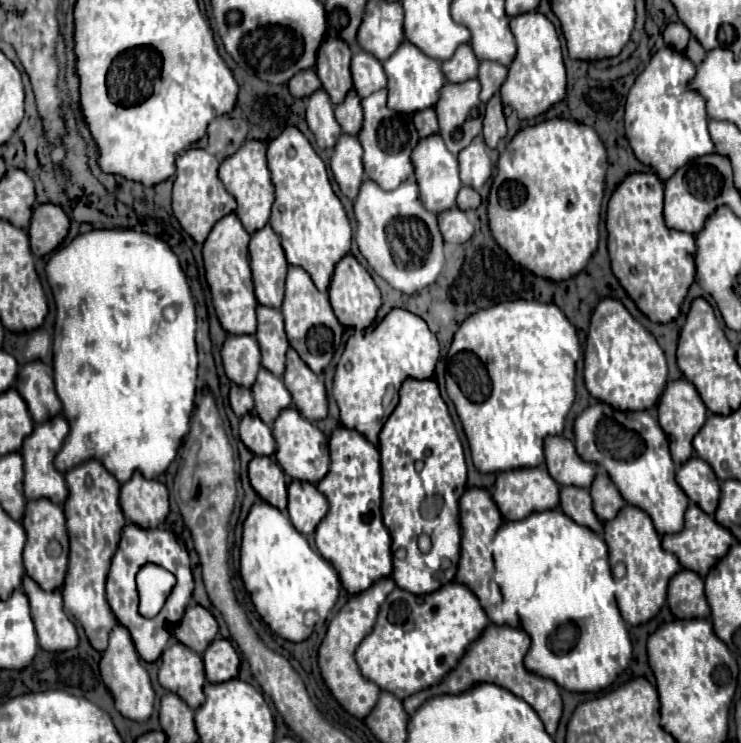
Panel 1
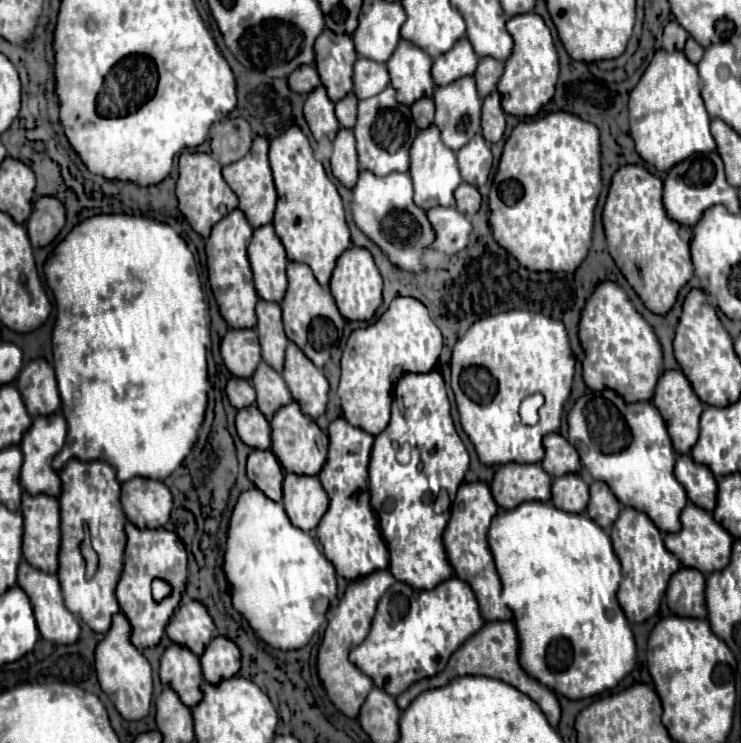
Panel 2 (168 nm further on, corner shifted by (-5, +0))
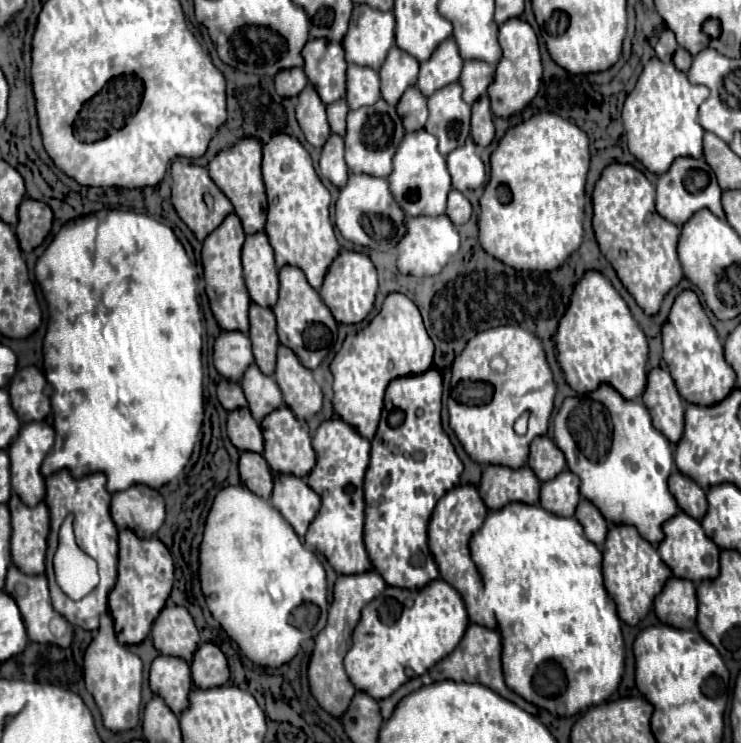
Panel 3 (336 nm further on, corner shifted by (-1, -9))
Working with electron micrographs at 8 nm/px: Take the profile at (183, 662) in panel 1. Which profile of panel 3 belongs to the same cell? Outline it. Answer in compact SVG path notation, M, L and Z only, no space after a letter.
M159 655L151 663L149 671L149 687L155 695L165 699L167 707L181 715L189 707L189 691L191 691L191 671L189 665L179 657Z

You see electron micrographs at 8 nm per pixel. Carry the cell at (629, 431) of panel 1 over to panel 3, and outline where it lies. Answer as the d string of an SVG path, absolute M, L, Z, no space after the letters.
M601 383L597 391L567 397L555 415L555 443L565 453L567 467L581 479L581 495L589 499L611 525L633 525L653 547L663 541L661 525L677 513L667 477L673 469L671 443L651 425L641 399L627 401Z

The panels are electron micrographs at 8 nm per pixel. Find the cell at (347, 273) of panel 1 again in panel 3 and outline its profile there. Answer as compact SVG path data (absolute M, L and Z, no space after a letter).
M341 251L337 255L337 259L329 265L329 271L325 275L325 281L323 281L323 287L319 293L339 323L363 321L373 309L373 301L375 301L375 293L377 293L377 271L375 271L371 259L357 251Z

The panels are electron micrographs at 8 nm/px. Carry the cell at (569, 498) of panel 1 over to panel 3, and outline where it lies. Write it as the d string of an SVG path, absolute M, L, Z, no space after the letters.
M569 469L561 471L557 477L541 483L539 505L561 517L571 517L579 503L579 479Z

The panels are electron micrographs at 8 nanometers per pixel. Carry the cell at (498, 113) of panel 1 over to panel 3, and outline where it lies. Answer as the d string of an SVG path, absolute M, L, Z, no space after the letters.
M481 95L481 99L477 99L477 103L473 103L471 137L481 147L487 147L495 137L495 127L491 121L491 109L489 109L489 97L487 95Z

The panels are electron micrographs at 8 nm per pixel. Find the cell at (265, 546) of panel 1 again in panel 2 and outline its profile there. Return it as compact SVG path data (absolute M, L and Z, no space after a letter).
M257 488L243 492L231 514L225 552L225 574L231 584L233 606L247 618L251 628L267 644L279 650L303 648L325 620L325 610L321 606L337 598L335 566L323 556L323 552L317 548L315 540L307 532L289 522L283 504L265 498L265 494L261 494L261 490Z

